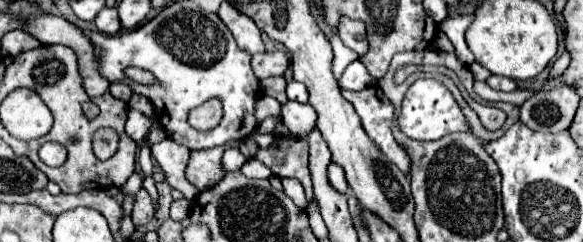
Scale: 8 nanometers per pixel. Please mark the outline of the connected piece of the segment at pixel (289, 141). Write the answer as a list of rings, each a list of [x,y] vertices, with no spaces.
[[[276,138],[276,144],[268,150],[258,150],[256,158],[266,164],[274,176],[296,178],[306,190],[306,198],[312,198],[312,180],[308,170],[308,146],[296,138]]]

